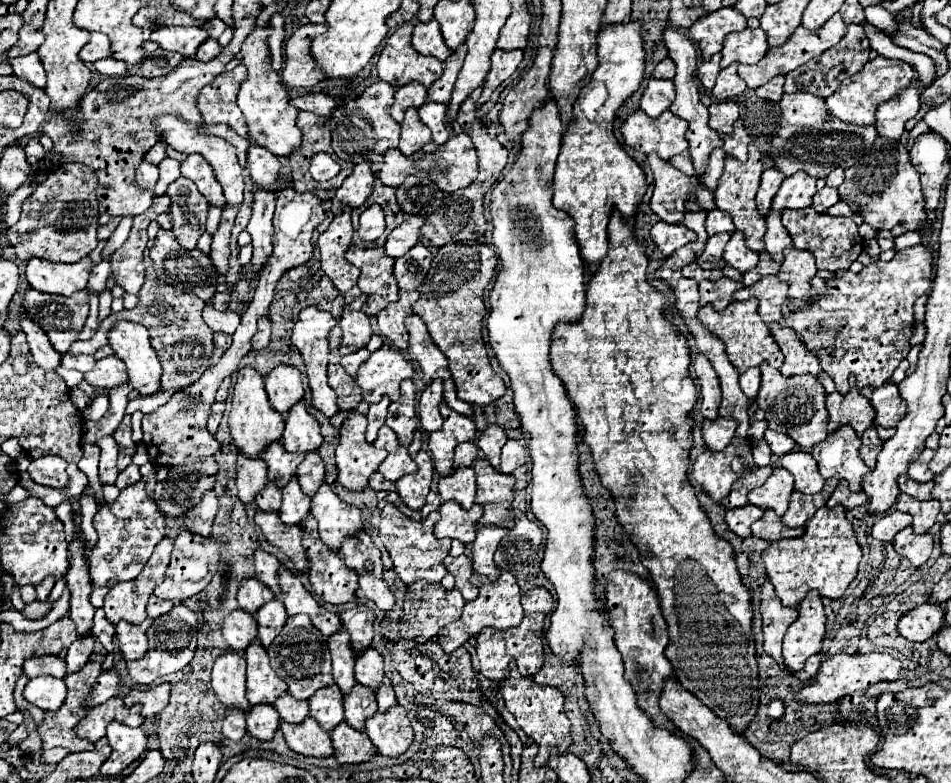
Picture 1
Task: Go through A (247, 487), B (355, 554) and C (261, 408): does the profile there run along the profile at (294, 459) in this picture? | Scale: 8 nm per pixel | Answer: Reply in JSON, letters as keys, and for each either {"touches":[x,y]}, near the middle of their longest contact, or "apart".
{"A":{"touches":[266,468]},"B":"apart","C":{"touches":[269,445]}}

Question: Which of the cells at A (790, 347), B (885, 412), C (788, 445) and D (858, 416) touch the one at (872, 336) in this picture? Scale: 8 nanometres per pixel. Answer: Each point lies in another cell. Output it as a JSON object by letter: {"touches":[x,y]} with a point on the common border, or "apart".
{"A":{"touches":[803,343]},"B":{"touches":[873,385]},"C":"apart","D":{"touches":[843,393]}}

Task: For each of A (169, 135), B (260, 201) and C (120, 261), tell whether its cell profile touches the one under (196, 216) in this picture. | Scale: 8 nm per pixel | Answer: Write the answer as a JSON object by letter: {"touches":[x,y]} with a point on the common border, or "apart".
{"A":"apart","B":"apart","C":{"touches":[170,201]}}

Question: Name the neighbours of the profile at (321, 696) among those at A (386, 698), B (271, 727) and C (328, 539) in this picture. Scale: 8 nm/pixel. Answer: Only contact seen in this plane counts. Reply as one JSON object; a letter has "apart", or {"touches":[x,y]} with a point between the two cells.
{"A":"apart","B":"apart","C":"apart"}

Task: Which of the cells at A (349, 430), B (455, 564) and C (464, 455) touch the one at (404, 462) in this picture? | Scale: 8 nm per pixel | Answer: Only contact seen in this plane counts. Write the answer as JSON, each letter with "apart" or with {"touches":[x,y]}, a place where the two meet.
{"A":{"touches":[381,461]},"B":"apart","C":"apart"}

